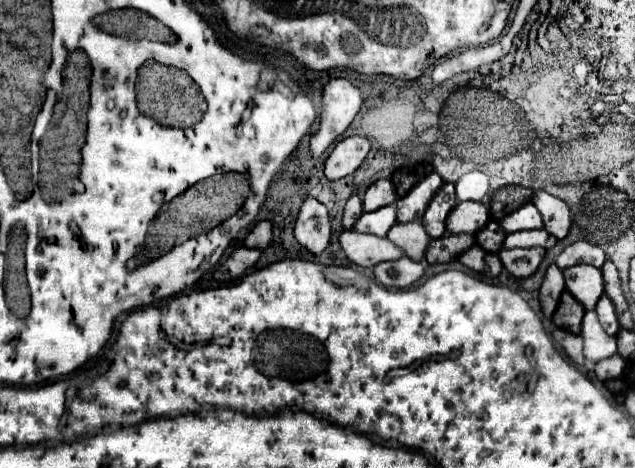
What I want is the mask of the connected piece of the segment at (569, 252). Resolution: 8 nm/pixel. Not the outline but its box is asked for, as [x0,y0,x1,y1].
[557,240,605,270]

